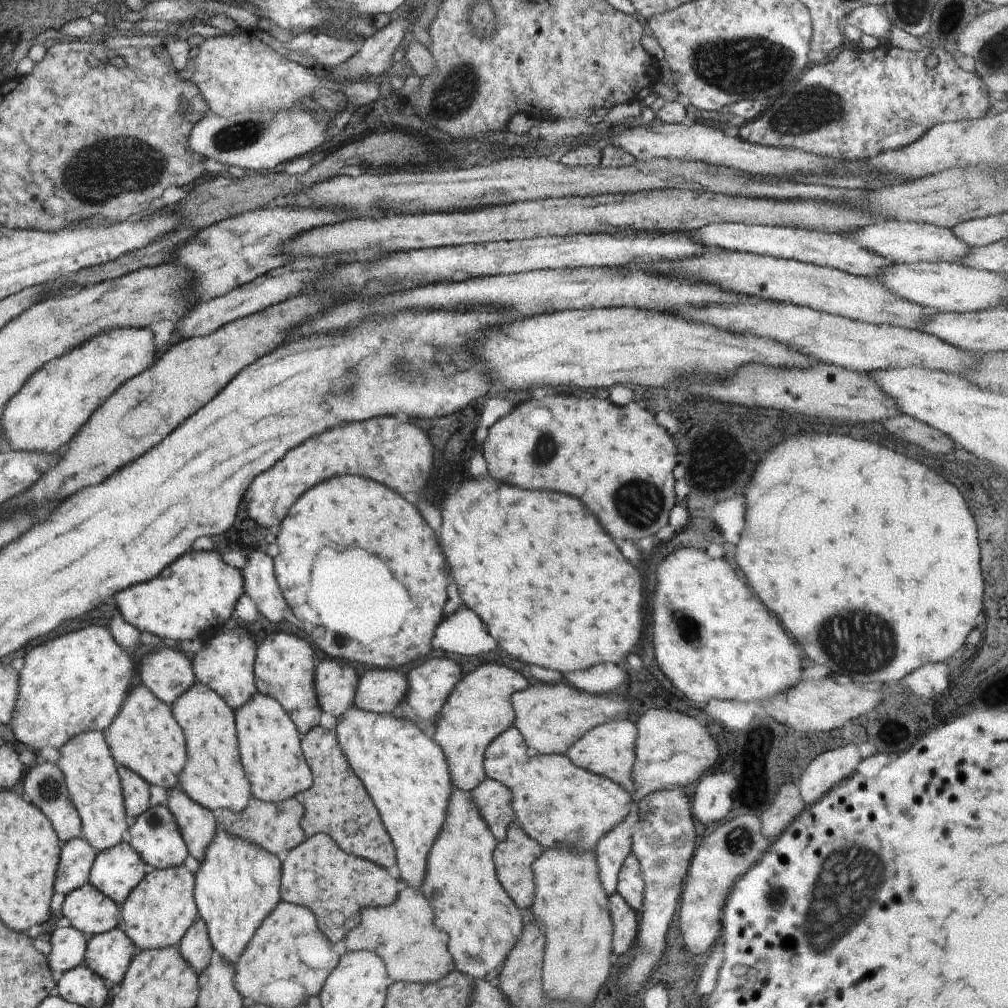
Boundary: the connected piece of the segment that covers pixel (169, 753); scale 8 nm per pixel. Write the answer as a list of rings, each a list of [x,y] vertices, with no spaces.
[[[138,685],[126,696],[121,712],[105,731],[108,748],[114,762],[133,769],[147,781],[168,791],[177,785],[178,776],[186,764],[186,742],[182,728],[172,716],[170,705],[158,700],[146,685]]]

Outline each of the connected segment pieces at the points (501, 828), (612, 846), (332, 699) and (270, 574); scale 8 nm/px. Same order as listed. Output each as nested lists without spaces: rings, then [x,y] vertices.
[[[485,778],[470,794],[496,842],[506,840],[508,825],[516,821],[512,810],[512,792],[501,782]]]
[[[632,802],[626,818],[620,824],[616,824],[610,832],[606,832],[598,840],[594,849],[598,870],[600,870],[600,882],[602,882],[602,888],[604,888],[608,897],[613,892],[617,892],[620,868],[622,868],[626,857],[631,853],[632,826],[636,822],[638,822],[638,808],[637,803]]]
[[[321,660],[315,666],[315,692],[320,708],[340,718],[355,704],[359,676],[345,661]]]
[[[264,551],[246,552],[248,564],[240,570],[244,580],[244,594],[250,596],[258,612],[270,622],[283,622],[288,603],[276,582],[273,558]]]

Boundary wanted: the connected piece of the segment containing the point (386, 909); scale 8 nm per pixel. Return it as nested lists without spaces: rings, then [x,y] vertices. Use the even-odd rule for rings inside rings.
[[[402,885],[392,904],[362,908],[358,926],[343,941],[347,952],[368,950],[378,954],[393,982],[430,984],[455,970],[448,939],[445,932],[434,926],[434,910],[422,891],[414,886]]]

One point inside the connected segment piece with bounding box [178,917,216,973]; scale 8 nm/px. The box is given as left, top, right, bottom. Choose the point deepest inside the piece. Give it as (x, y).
(196, 948)

